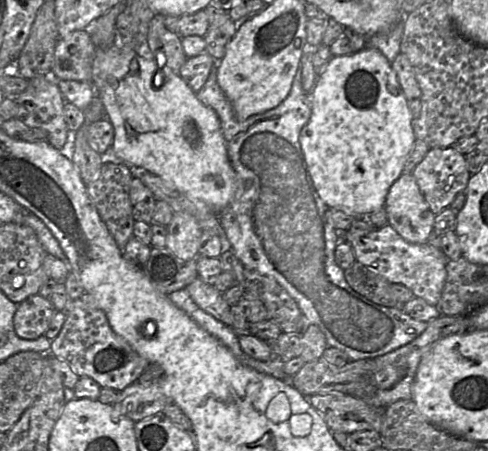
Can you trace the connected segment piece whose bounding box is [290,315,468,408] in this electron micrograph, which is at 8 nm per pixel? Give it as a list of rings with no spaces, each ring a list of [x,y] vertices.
[[[441,315],[427,323],[425,331],[413,341],[378,357],[350,361],[342,367],[330,364],[323,357],[307,362],[290,378],[290,383],[305,397],[343,393],[359,398],[374,408],[386,408],[398,400],[412,400],[412,384],[423,355],[438,340],[468,331],[467,316]]]

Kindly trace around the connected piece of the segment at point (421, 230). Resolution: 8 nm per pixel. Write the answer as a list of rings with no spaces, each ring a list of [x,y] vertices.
[[[403,173],[391,186],[385,209],[389,224],[409,243],[427,243],[436,215],[431,211],[413,174]]]

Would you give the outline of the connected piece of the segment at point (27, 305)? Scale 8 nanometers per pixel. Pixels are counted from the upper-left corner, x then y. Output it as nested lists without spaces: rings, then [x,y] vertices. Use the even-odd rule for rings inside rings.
[[[39,293],[29,296],[17,305],[13,318],[15,333],[26,340],[35,340],[44,335],[56,309]]]

